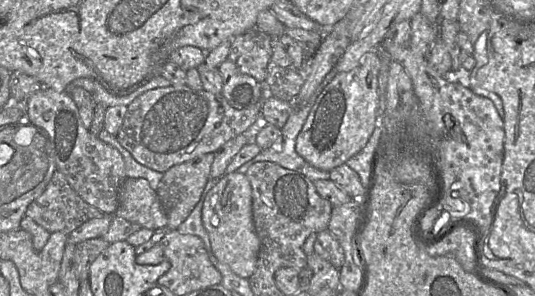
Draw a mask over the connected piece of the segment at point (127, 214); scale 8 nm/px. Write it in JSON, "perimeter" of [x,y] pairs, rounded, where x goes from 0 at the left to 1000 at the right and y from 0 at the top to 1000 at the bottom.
{"perimeter":[[[267,601],[234,605],[222,642],[222,689],[211,730],[286,780],[308,770],[314,757],[292,645]]]}

